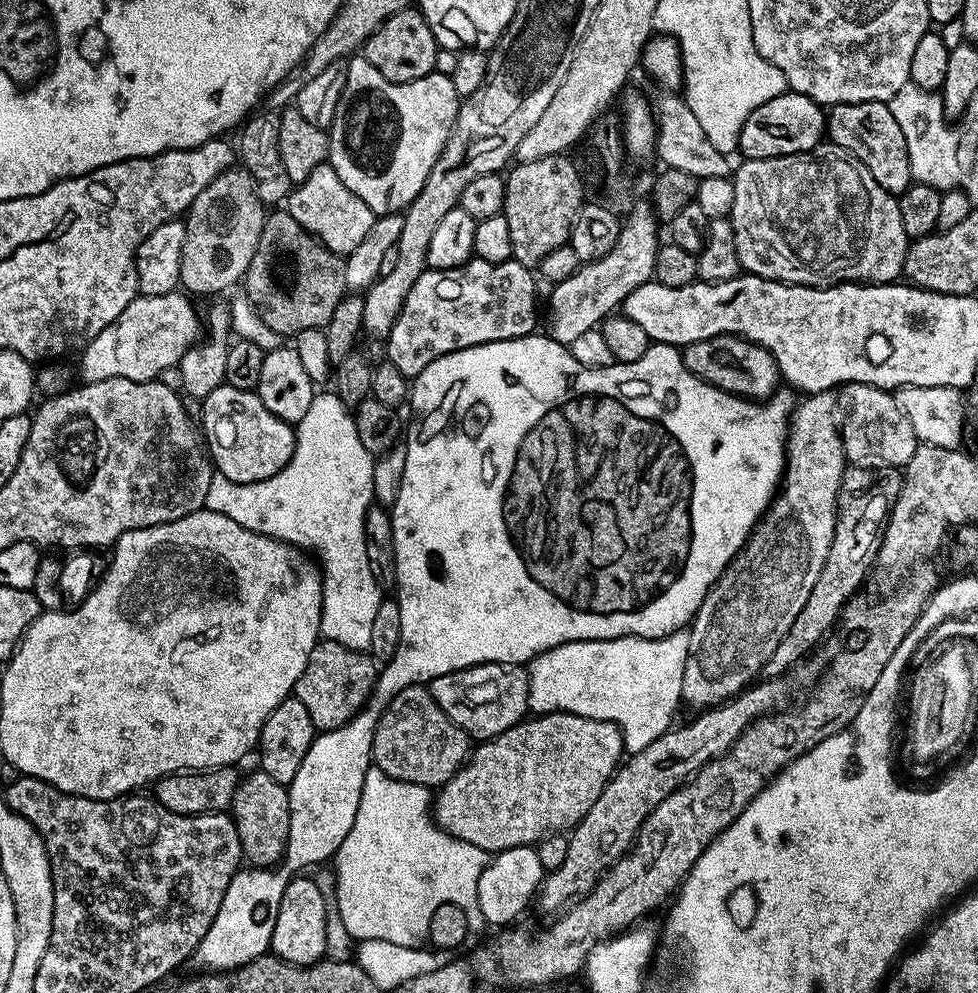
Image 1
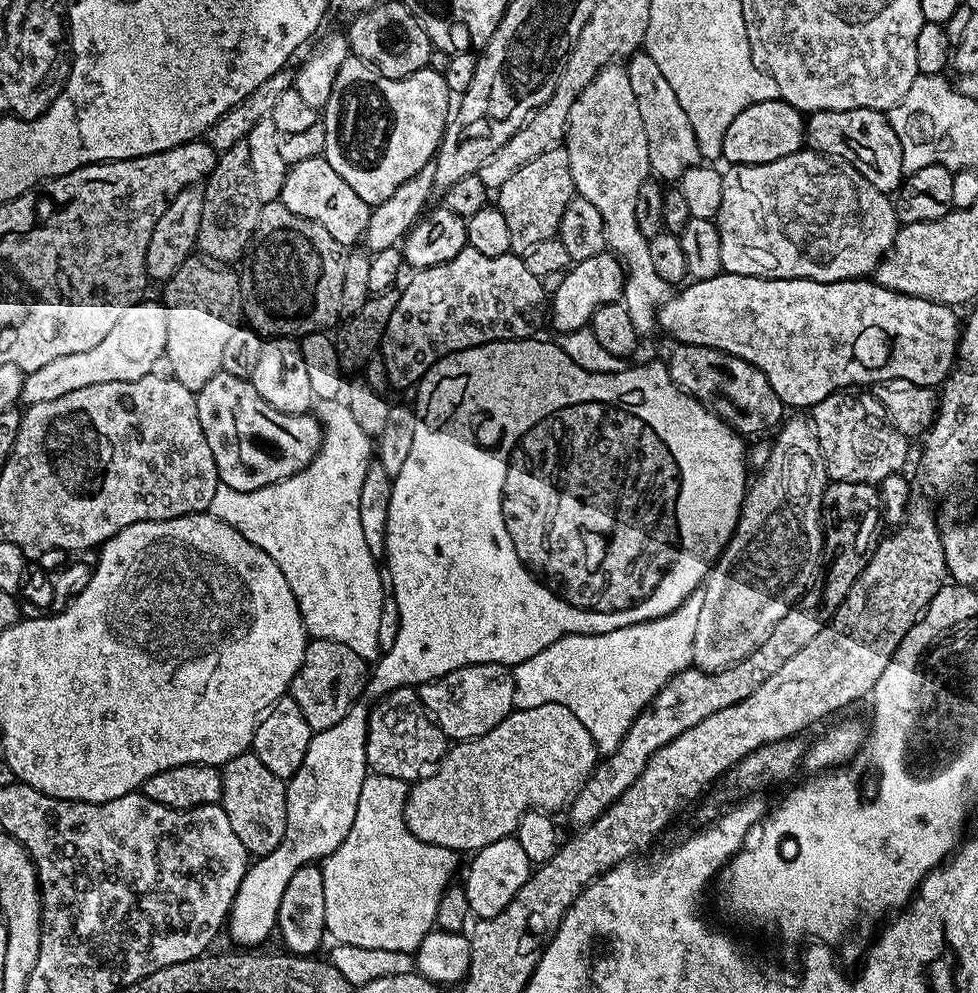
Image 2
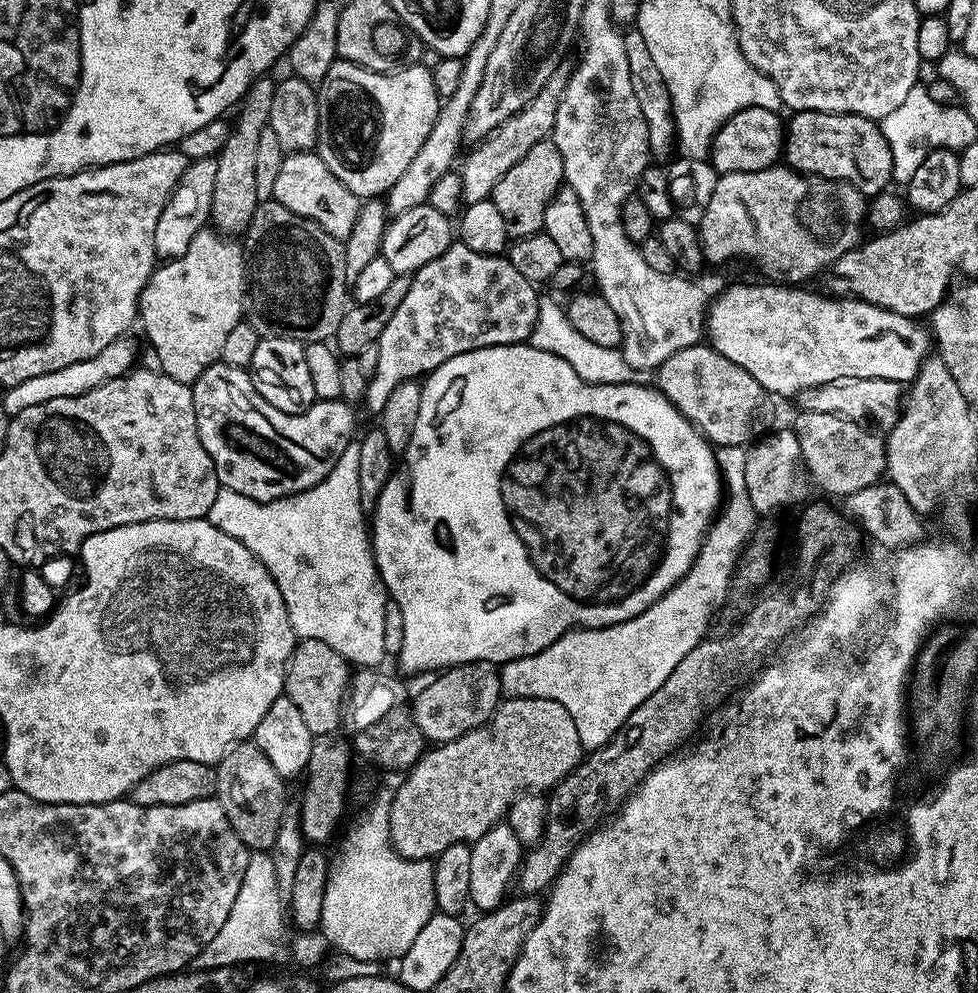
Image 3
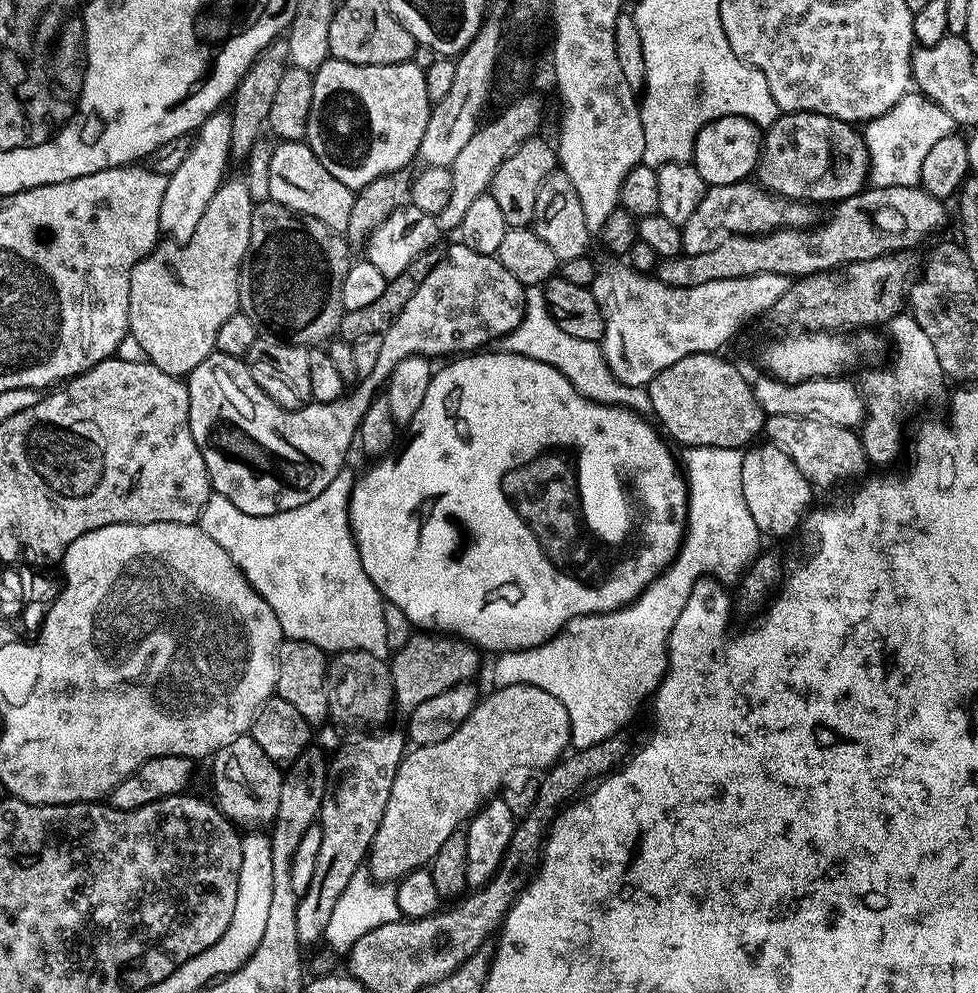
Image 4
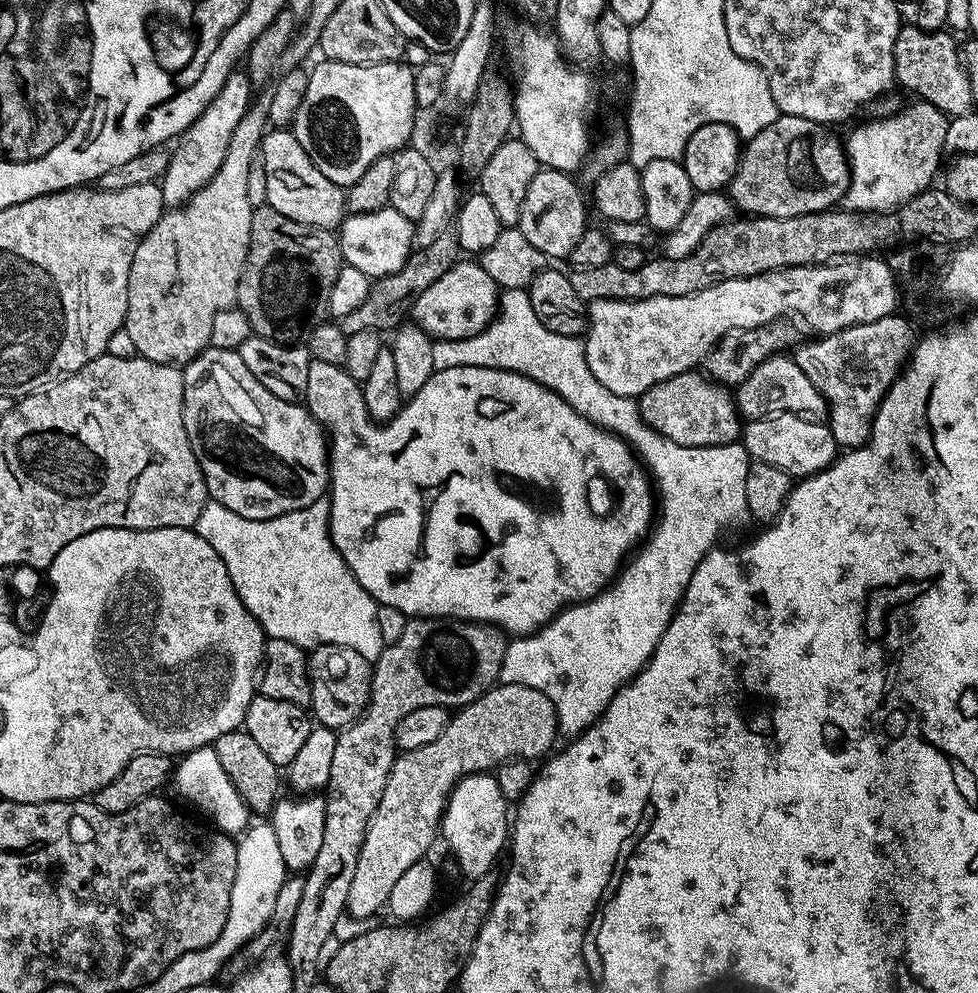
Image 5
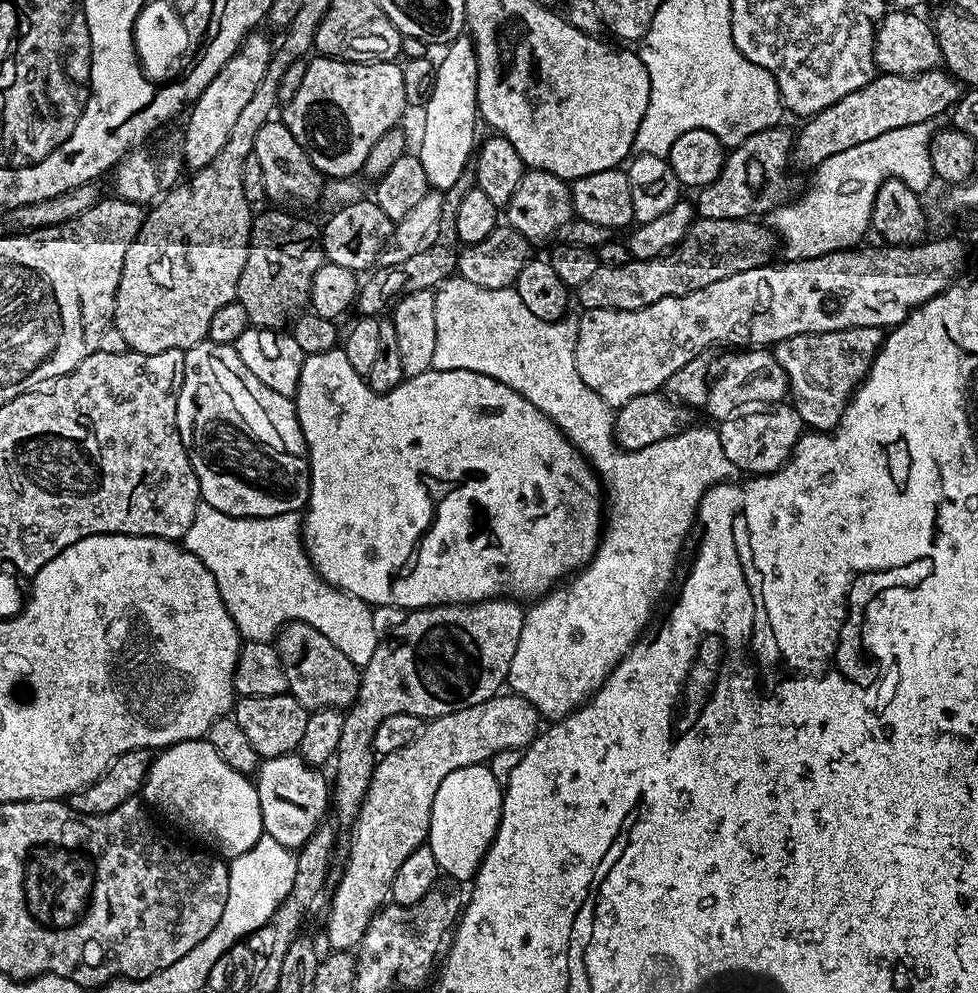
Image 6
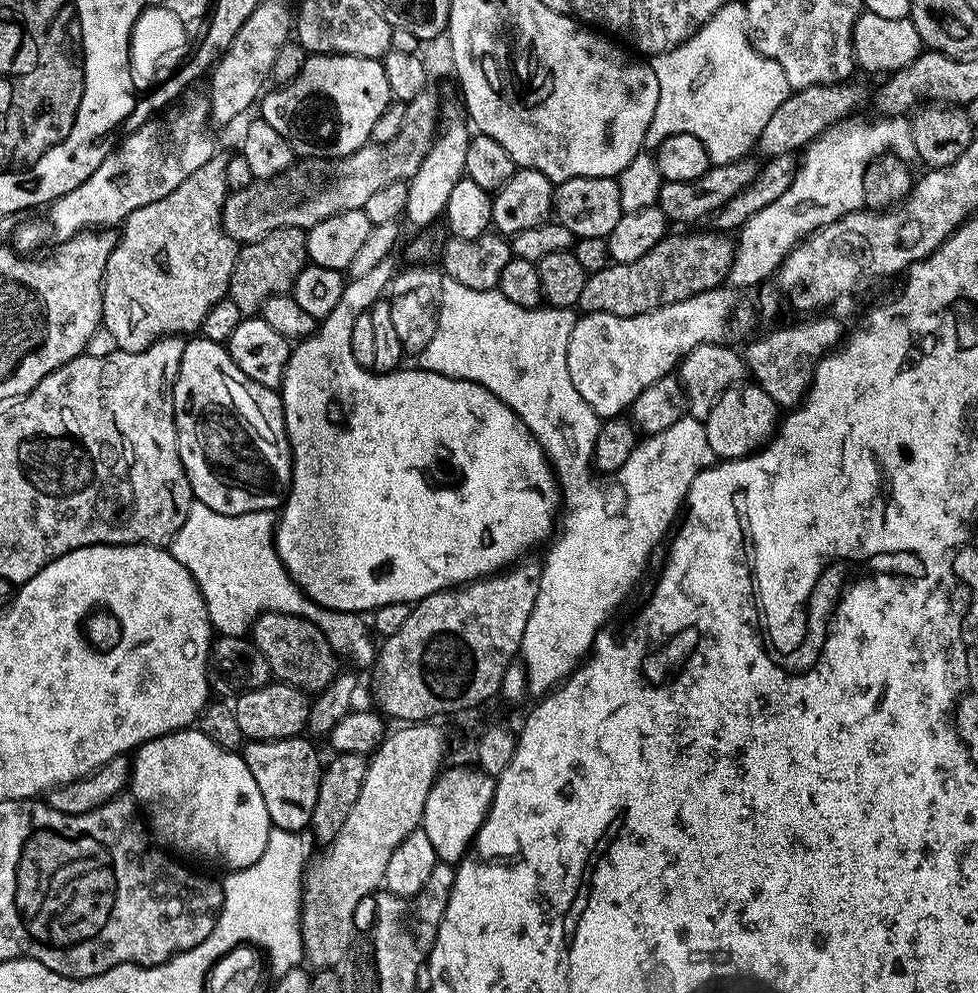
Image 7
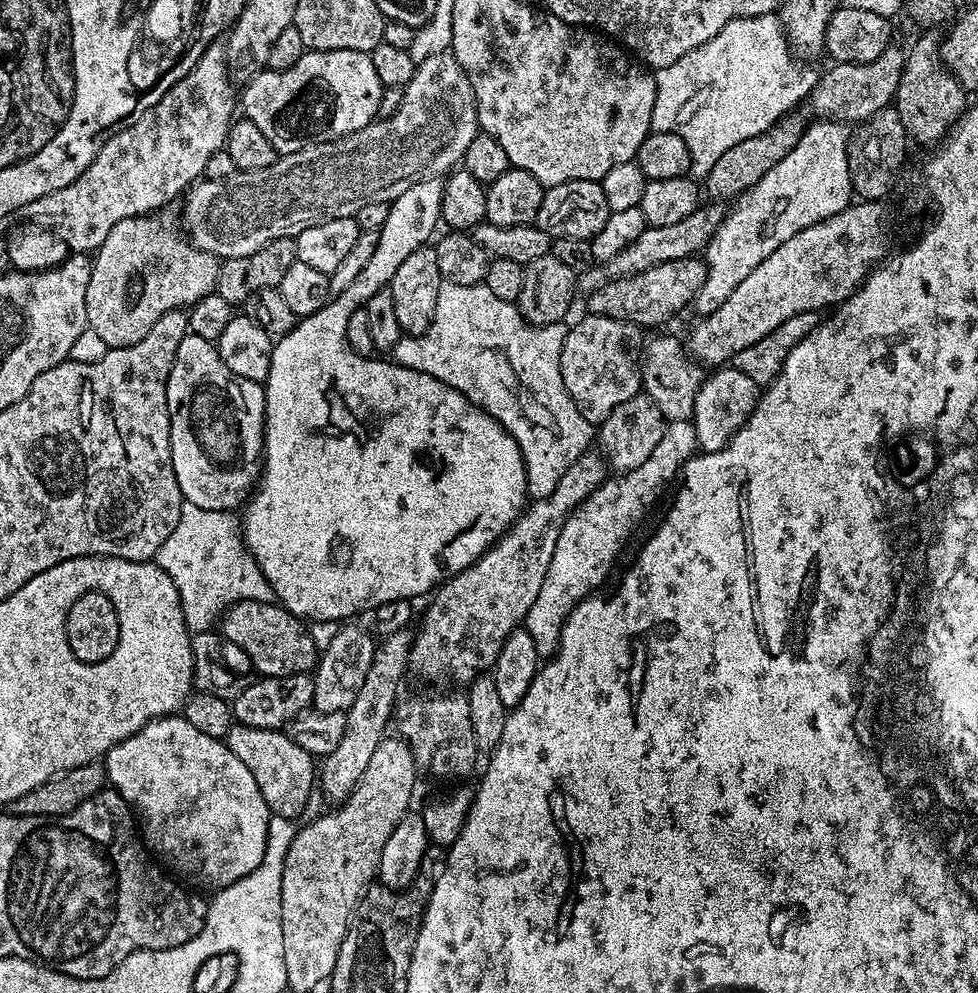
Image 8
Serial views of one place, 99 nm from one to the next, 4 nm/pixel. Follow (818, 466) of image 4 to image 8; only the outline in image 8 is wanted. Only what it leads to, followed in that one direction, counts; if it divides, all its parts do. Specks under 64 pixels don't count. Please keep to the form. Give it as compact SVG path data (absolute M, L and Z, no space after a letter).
M720 366L703 377L700 381L700 389L698 390L698 398L694 402L694 414L691 422L696 431L696 443L703 451L717 452L722 450L730 442L730 438L734 438L736 431L741 428L753 412L756 411L756 401L760 399L762 391L761 385L754 382L754 378L749 378L746 374L742 374L742 370L738 370L735 366Z

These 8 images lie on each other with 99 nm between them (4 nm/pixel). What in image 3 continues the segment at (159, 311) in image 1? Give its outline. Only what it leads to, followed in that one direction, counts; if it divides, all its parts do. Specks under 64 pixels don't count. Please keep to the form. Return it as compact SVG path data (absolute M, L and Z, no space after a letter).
M121 338L110 342L106 350L94 354L94 358L86 358L82 362L74 362L74 366L62 366L62 370L50 370L50 374L38 374L34 378L26 378L26 382L18 382L7 389L2 400L2 407L14 417L26 406L42 406L42 402L51 402L53 398L74 398L78 394L86 394L86 390L94 390L94 386L102 386L102 382L110 382L114 378L133 371L138 360L138 348Z

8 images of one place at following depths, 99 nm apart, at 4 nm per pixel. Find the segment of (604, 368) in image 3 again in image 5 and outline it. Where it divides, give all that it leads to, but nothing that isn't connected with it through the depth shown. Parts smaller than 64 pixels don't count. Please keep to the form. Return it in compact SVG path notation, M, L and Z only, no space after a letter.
M509 288L500 293L500 307L496 317L474 338L462 338L461 340L437 340L433 346L434 366L437 370L442 368L497 368L498 370L510 370L517 376L529 376L535 384L541 384L545 390L556 392L566 403L570 400L596 400L596 383L598 378L590 374L590 366L586 362L584 353L584 340L567 336L566 334L554 334L554 330L546 330L534 314L534 306L530 306L530 298L527 291L522 288Z

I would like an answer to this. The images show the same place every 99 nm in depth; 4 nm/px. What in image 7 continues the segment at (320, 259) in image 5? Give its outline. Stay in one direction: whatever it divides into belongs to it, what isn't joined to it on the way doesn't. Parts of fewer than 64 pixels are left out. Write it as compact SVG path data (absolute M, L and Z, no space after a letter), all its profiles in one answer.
M305 229L270 230L270 234L251 240L237 251L234 270L230 274L228 283L227 299L232 300L234 306L238 306L241 317L255 317L261 311L263 304L272 296L291 293L292 283L307 263L309 259Z

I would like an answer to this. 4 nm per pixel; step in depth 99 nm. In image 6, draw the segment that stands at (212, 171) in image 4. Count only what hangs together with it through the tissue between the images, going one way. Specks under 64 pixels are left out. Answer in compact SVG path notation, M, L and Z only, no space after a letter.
M260 30L249 32L240 43L240 49L228 59L226 66L222 66L222 70L214 74L210 86L206 86L198 99L192 101L187 113L188 125L184 128L184 148L182 147L184 162L189 169L206 168L210 162L214 162L214 154L218 154L218 150L226 146L230 129L234 127L239 112L250 103L254 90L258 90L258 82L266 78L273 51L274 44Z

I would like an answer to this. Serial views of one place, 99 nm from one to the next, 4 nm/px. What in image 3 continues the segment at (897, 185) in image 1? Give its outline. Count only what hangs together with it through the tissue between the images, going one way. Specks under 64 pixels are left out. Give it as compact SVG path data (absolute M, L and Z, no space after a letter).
M792 112L790 118L792 121L789 119L786 124L782 153L787 167L827 180L845 180L868 198L880 195L893 183L890 146L877 121L849 112Z

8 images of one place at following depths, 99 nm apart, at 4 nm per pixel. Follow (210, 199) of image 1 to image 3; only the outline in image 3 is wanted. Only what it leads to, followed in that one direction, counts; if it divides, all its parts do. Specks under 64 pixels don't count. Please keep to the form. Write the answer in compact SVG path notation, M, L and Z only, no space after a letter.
M265 74L253 82L252 89L244 95L244 99L238 105L240 121L231 125L226 146L222 146L222 150L214 157L218 174L214 174L210 224L215 231L229 238L248 231L248 223L258 203L254 190L254 169L258 159L258 134L262 134L262 130L267 128L270 102L274 102L276 80L270 77L271 75Z

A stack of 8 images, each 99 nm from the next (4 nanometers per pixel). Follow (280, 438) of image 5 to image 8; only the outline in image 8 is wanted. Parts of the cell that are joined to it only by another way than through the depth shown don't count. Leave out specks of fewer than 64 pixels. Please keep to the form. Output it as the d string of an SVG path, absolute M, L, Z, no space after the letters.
M191 334L178 342L174 366L166 386L166 402L170 414L170 450L174 478L178 478L181 497L202 510L232 512L251 497L262 475L264 459L264 390L250 378L238 378L222 362L213 341Z

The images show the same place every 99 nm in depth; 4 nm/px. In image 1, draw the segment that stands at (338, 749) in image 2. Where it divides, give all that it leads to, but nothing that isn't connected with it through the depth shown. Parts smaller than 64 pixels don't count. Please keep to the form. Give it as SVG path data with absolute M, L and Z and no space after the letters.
M364 710L356 712L354 718L350 718L341 728L320 732L312 741L310 750L306 750L306 758L302 758L302 766L298 766L298 774L294 774L286 786L290 798L290 834L278 867L244 866L234 874L234 878L230 878L230 886L226 886L226 894L222 894L222 906L218 906L218 914L214 914L210 930L206 930L202 942L192 953L191 963L201 964L199 967L204 970L227 972L230 968L240 968L265 955L272 946L274 922L278 918L278 906L286 886L297 874L308 870L304 868L312 868L323 860L331 861L342 842L346 842L346 834L350 834L350 826L354 826L354 814L358 814L358 798L362 798L366 774L373 767L370 720L368 724L366 713Z

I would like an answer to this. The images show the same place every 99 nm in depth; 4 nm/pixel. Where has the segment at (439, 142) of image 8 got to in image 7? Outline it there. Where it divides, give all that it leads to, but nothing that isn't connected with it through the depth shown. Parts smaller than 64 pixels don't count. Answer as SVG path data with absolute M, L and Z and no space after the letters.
M426 90L422 94L418 94L418 98L407 101L407 108L405 110L405 118L402 122L402 128L398 134L390 140L390 142L386 142L385 144L373 144L371 142L363 144L361 148L354 150L354 154L344 156L341 160L323 160L320 156L300 158L293 162L293 164L291 164L291 166L289 166L282 174L271 176L268 180L253 179L250 186L229 191L228 196L224 200L224 208L220 211L220 224L224 227L224 232L227 236L229 236L229 238L239 242L241 245L246 245L249 244L251 240L257 240L266 234L270 234L270 230L278 230L279 228L302 228L307 230L309 228L313 228L318 222L322 222L326 218L330 218L339 212L345 212L346 210L358 210L359 208L363 209L366 206L367 200L369 200L377 190L382 190L382 186L390 186L399 180L407 182L411 180L414 174L418 174L418 168L422 166L422 158L432 148L432 143L436 141L437 135L438 124L436 128L436 96L432 93L432 90Z

